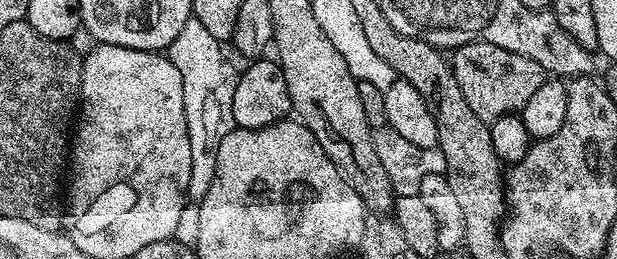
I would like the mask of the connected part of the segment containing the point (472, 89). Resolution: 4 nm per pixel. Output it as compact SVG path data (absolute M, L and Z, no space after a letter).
M480 41L456 48L451 55L451 66L459 89L463 89L463 97L467 97L467 105L471 105L471 113L488 124L504 115L521 112L535 89L547 81L547 72L535 61Z

